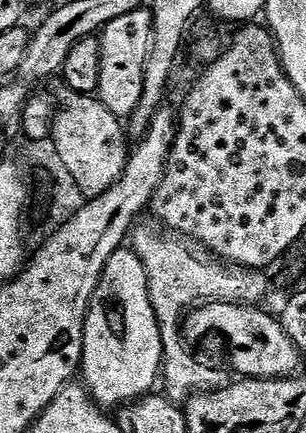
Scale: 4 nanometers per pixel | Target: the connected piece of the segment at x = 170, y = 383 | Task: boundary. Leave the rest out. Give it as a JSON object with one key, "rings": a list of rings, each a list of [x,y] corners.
{"rings":[[[157,221],[139,222],[132,232],[132,250],[144,261],[152,309],[162,334],[164,394],[173,403],[185,404],[203,386],[206,371],[190,356],[184,338],[183,323],[187,314],[203,303],[244,303],[258,305],[270,291],[267,272],[253,267],[231,265],[213,255],[193,239],[169,230]]]}

